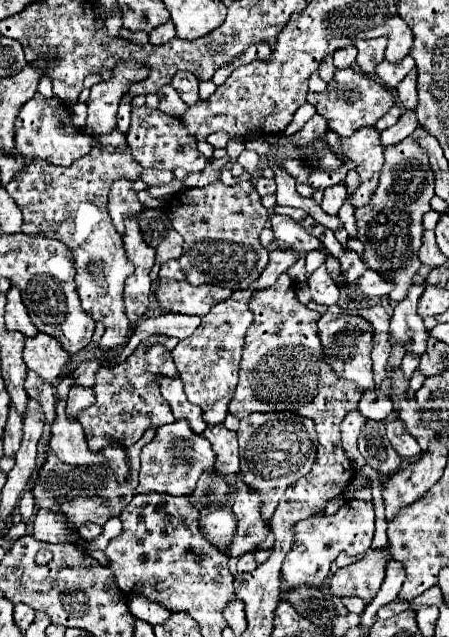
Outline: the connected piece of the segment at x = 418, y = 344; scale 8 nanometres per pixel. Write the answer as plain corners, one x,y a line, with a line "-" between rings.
412,284
408,288
408,294
398,306
394,308
392,320
390,320
390,336
396,338
400,344
404,344
406,350
416,352
418,356
426,350
428,332
424,328
422,318
416,312
416,304
424,292
424,284

